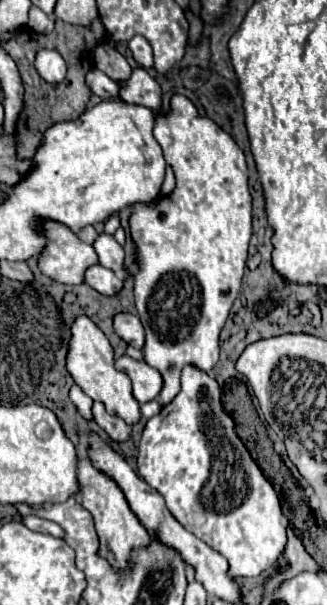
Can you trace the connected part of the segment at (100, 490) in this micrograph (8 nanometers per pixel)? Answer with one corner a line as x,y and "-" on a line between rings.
84,454
80,456
80,462
78,462
78,486
80,486
78,502
82,508
86,508
92,514
96,534
100,538
98,556
106,558
110,562
110,566
114,566
116,572
124,572
126,568
132,566
130,552
150,546
150,542
152,542
150,534
138,522
136,514
130,510
130,506
128,506
122,490
116,486
116,482
112,478
108,478
106,474
102,474
100,470
96,470

